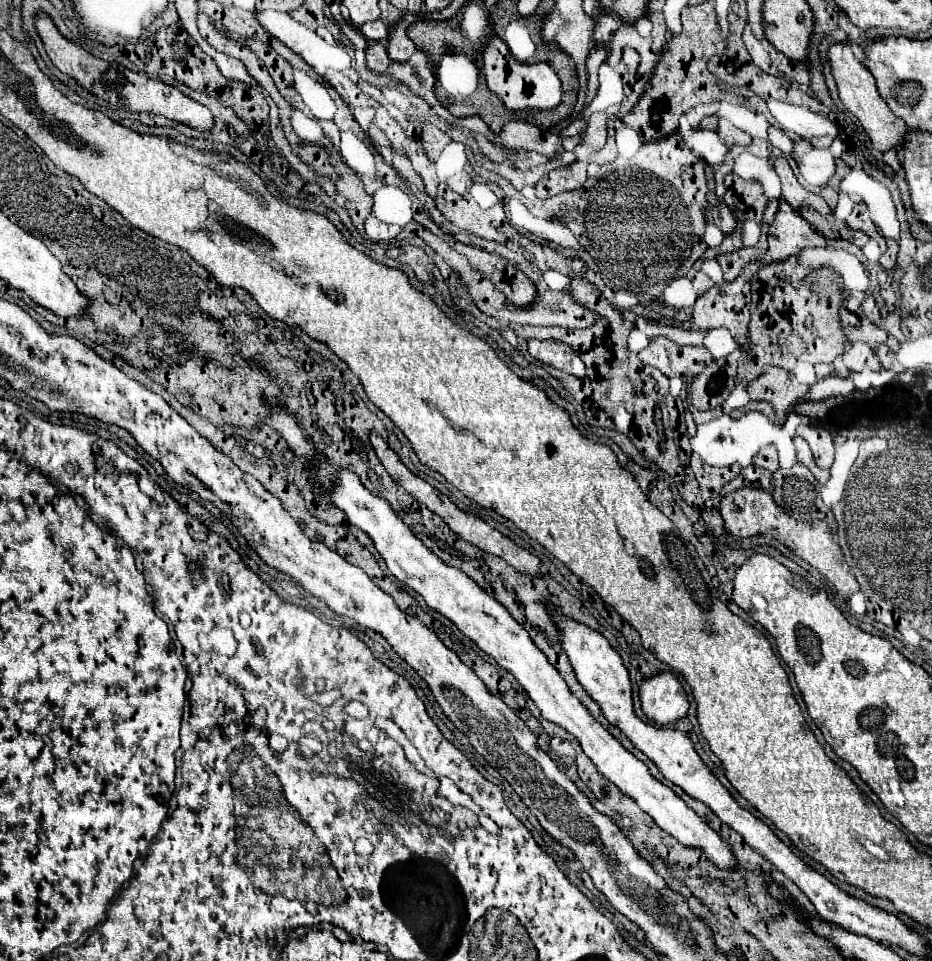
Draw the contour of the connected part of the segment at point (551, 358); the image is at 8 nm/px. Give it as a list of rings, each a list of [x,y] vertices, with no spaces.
[[[529,339],[529,355],[545,365],[551,365],[559,371],[571,373],[573,377],[583,379],[585,377],[585,365],[583,361],[573,353],[571,347],[559,341],[539,341],[539,339]]]

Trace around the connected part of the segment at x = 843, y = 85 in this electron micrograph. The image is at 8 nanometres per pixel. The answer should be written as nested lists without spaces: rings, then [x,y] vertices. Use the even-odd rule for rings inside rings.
[[[835,43],[835,45],[829,47],[827,59],[829,59],[831,71],[833,71],[837,89],[839,89],[839,99],[841,99],[841,103],[845,105],[845,109],[849,109],[849,111],[859,119],[859,123],[863,125],[865,133],[867,133],[869,139],[871,139],[873,149],[885,153],[885,151],[889,151],[889,149],[899,149],[899,147],[903,147],[903,145],[905,145],[905,133],[911,131],[911,127],[907,127],[905,121],[899,121],[899,117],[895,117],[893,113],[889,113],[885,101],[879,97],[879,93],[877,93],[877,89],[875,89],[875,79],[873,79],[871,73],[865,69],[865,65],[855,57],[853,49],[851,49],[849,45]]]

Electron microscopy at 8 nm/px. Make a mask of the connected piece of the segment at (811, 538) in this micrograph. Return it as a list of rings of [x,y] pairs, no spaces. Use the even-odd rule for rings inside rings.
[[[741,487],[729,495],[725,495],[719,503],[721,517],[725,521],[725,531],[733,535],[735,539],[743,537],[753,537],[753,535],[771,535],[779,543],[783,543],[787,549],[791,549],[797,557],[807,561],[811,567],[815,567],[827,581],[831,581],[841,597],[847,601],[853,593],[859,591],[859,583],[843,559],[843,551],[837,545],[837,541],[831,535],[831,529],[823,521],[813,521],[813,523],[803,523],[791,519],[779,505],[775,505],[773,497],[761,489],[753,487]]]

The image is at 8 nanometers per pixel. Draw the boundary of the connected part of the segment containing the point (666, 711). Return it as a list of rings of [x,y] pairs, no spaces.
[[[671,671],[651,675],[639,683],[639,701],[647,719],[669,725],[687,715],[687,695]]]

